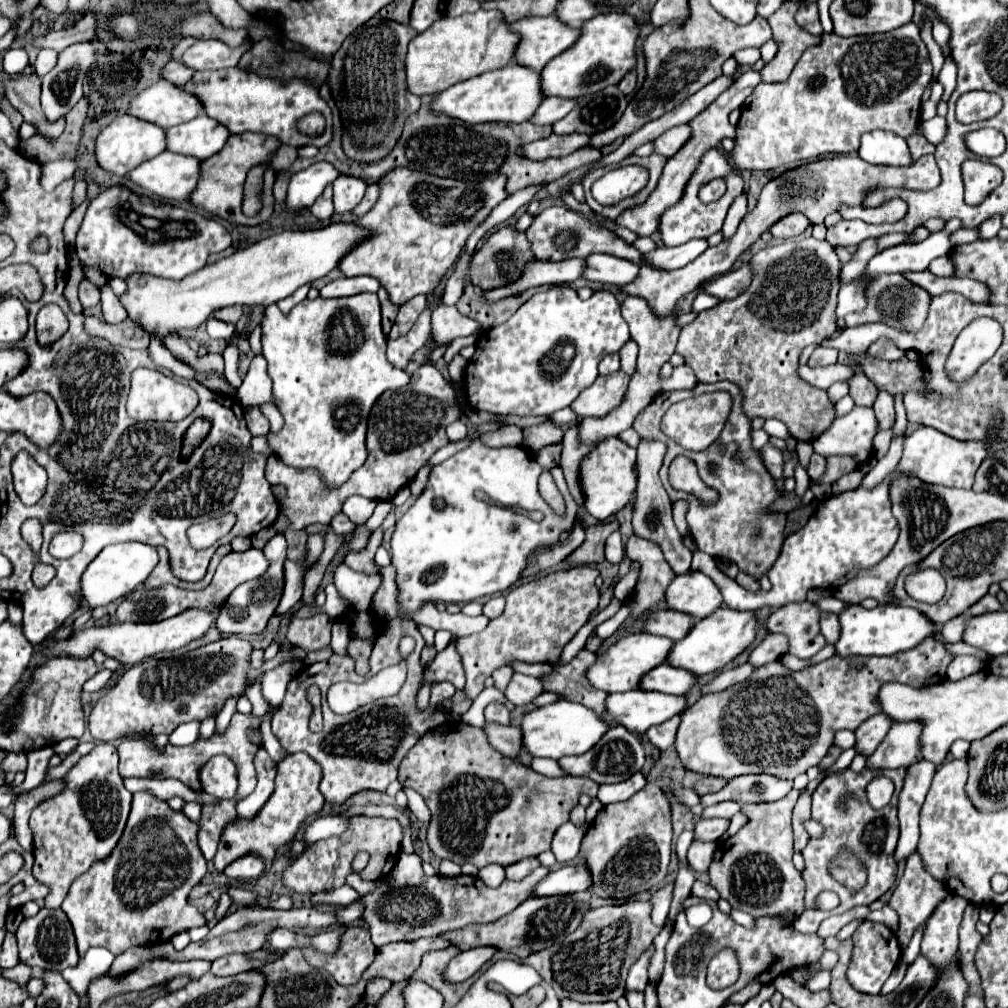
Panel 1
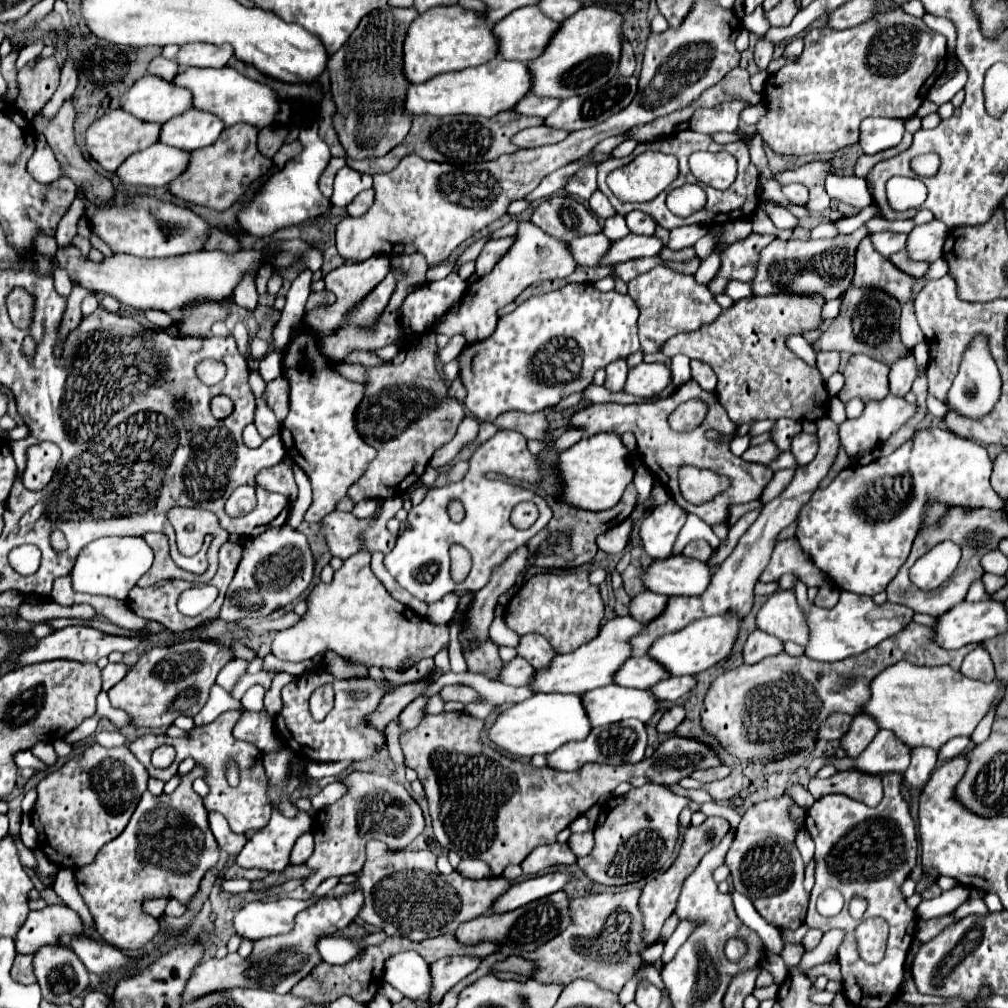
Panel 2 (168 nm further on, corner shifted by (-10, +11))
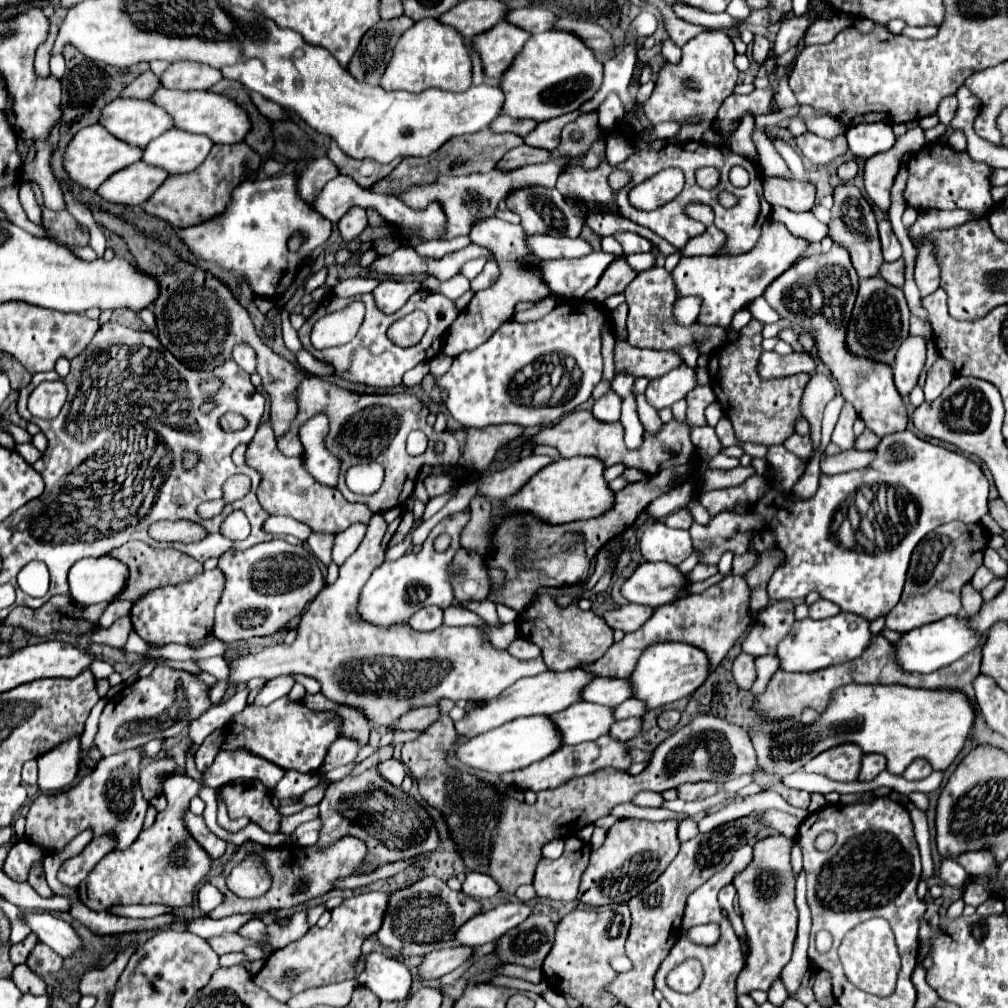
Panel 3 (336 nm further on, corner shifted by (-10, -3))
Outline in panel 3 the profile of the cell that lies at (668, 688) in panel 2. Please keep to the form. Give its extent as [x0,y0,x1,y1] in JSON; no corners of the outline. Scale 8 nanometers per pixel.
[614,699,648,719]

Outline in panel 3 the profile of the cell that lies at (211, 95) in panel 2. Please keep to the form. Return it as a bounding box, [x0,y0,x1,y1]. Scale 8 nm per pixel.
[152,87,250,145]

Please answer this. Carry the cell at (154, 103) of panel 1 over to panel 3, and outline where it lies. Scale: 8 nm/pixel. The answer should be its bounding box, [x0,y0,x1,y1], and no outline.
[100,99,174,147]

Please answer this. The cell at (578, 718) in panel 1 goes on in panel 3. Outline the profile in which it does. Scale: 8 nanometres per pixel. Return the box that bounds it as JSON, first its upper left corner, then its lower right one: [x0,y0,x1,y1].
[456,715,562,773]

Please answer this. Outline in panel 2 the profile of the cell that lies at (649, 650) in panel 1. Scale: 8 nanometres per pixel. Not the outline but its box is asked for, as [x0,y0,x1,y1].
[528,615,642,695]

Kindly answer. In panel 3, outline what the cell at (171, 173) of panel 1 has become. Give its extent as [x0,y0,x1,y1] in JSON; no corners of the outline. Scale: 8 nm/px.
[98,163,166,205]

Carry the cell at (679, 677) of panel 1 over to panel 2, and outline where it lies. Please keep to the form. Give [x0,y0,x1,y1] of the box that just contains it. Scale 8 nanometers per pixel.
[612,657,668,689]

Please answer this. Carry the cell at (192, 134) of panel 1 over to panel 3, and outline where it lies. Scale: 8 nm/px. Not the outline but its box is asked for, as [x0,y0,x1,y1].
[142,129,214,175]

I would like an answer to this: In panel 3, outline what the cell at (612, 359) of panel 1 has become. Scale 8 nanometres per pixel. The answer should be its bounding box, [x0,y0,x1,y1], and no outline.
[592,389,622,423]

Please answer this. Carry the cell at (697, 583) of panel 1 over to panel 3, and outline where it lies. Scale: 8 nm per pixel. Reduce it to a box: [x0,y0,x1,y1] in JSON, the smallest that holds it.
[622,563,688,609]

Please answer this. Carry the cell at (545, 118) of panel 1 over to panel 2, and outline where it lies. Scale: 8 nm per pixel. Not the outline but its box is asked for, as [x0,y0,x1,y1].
[514,95,560,119]

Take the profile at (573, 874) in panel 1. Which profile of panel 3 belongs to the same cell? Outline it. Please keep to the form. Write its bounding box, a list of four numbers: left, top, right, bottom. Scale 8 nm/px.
[456,903,532,947]

